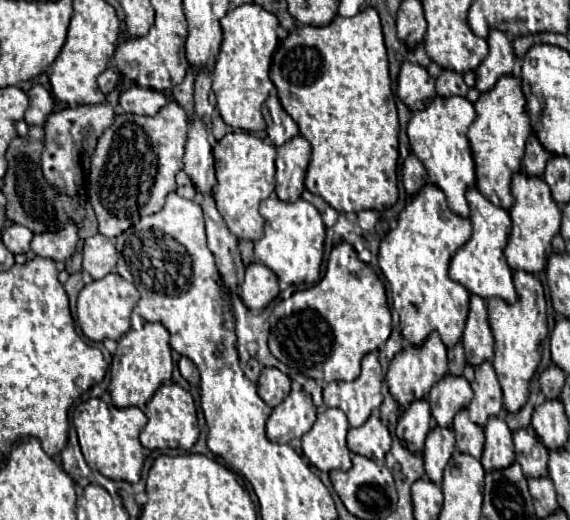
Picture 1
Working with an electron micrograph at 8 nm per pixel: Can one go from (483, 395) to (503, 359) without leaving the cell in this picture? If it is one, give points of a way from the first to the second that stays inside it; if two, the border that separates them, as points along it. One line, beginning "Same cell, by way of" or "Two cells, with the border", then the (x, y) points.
Two cells, with the border (491, 361), (503, 391), (503, 412)

